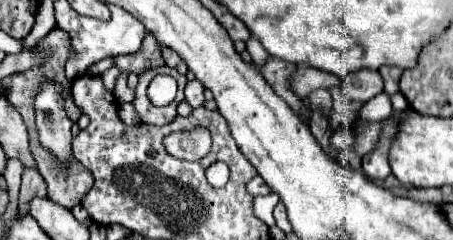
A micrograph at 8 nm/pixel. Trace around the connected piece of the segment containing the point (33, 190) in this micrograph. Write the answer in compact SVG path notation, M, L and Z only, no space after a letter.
M24 170L22 186L20 186L20 200L18 200L18 216L28 216L30 208L28 202L34 198L46 198L46 182L38 170Z

